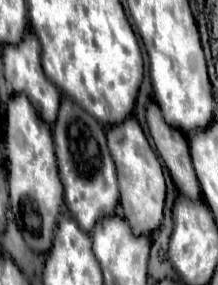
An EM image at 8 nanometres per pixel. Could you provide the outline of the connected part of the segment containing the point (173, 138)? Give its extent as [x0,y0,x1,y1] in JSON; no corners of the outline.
[146,100,202,200]

